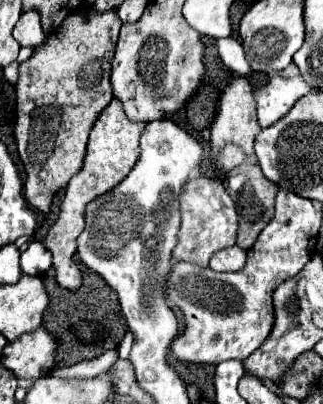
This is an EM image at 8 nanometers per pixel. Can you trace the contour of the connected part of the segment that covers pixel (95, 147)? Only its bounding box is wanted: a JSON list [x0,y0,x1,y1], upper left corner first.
[44,100,146,292]

